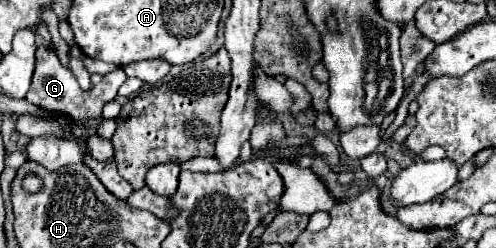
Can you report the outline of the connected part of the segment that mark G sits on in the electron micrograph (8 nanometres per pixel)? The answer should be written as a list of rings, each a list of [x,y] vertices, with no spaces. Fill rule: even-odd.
[[[39,47],[37,49],[37,63],[35,63],[35,73],[33,73],[33,79],[31,79],[31,87],[27,91],[27,101],[47,109],[47,111],[53,111],[53,113],[63,113],[67,115],[69,119],[73,121],[81,121],[81,119],[95,119],[95,117],[101,117],[101,109],[105,103],[113,101],[117,96],[119,87],[123,85],[125,81],[125,73],[121,69],[113,71],[105,75],[103,80],[96,86],[92,86],[89,91],[83,91],[75,77],[71,75],[71,71],[61,65],[59,57],[55,55],[55,51],[51,47]]]

